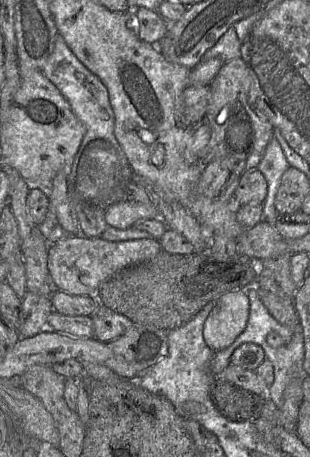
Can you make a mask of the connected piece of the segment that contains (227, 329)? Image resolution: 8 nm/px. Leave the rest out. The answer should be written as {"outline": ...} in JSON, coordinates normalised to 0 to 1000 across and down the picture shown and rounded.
{"outline":[[[768,632],[719,643],[661,702],[655,735],[694,770],[745,757],[794,718],[806,659],[790,635]]]}

